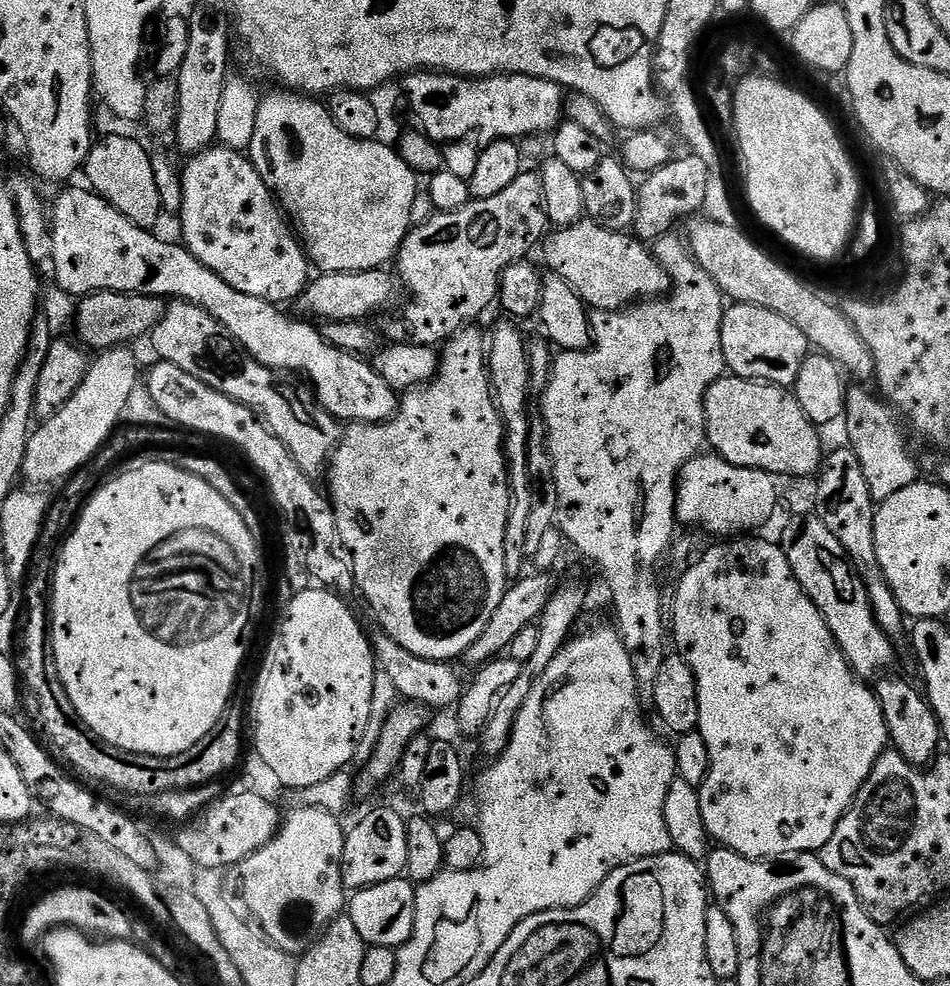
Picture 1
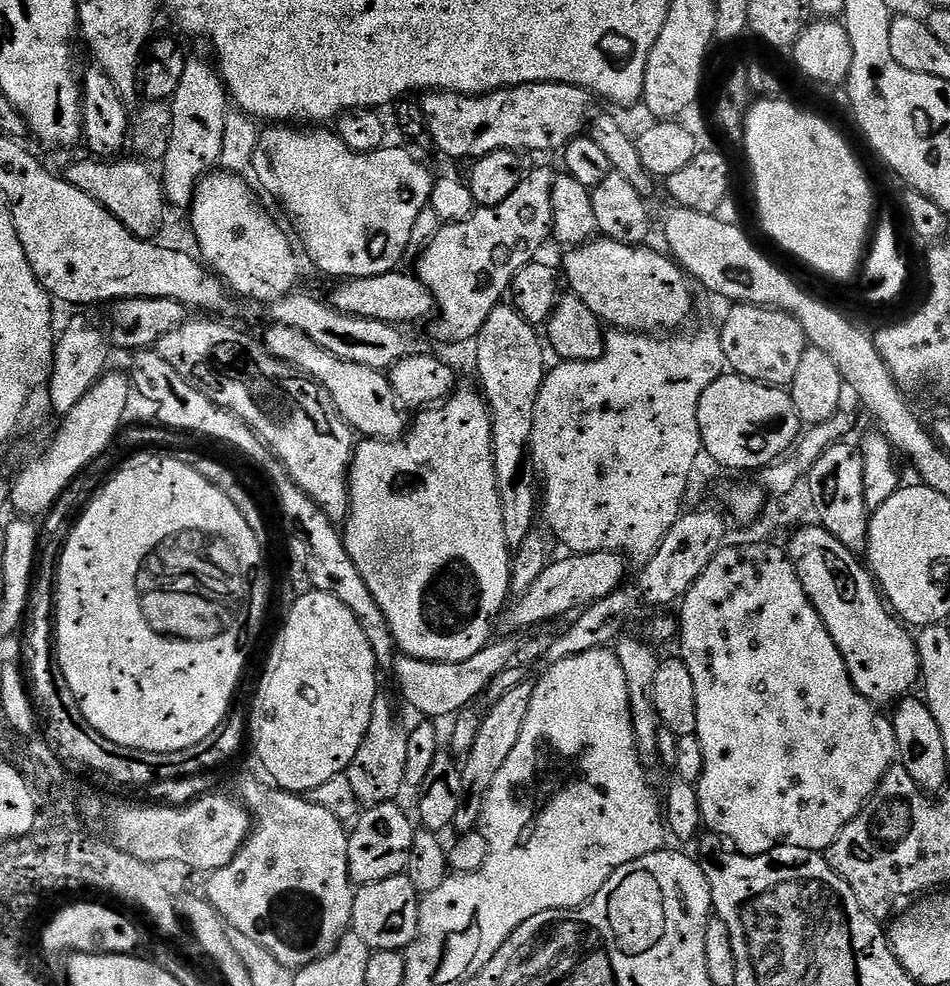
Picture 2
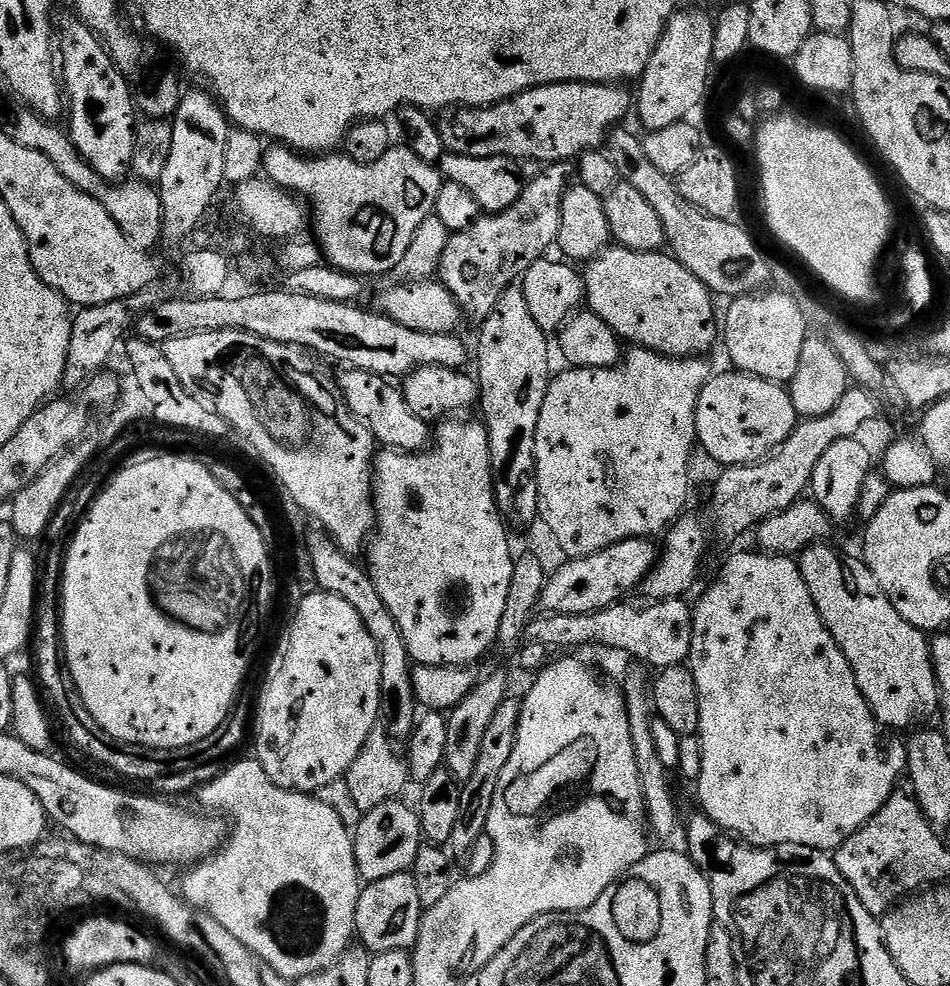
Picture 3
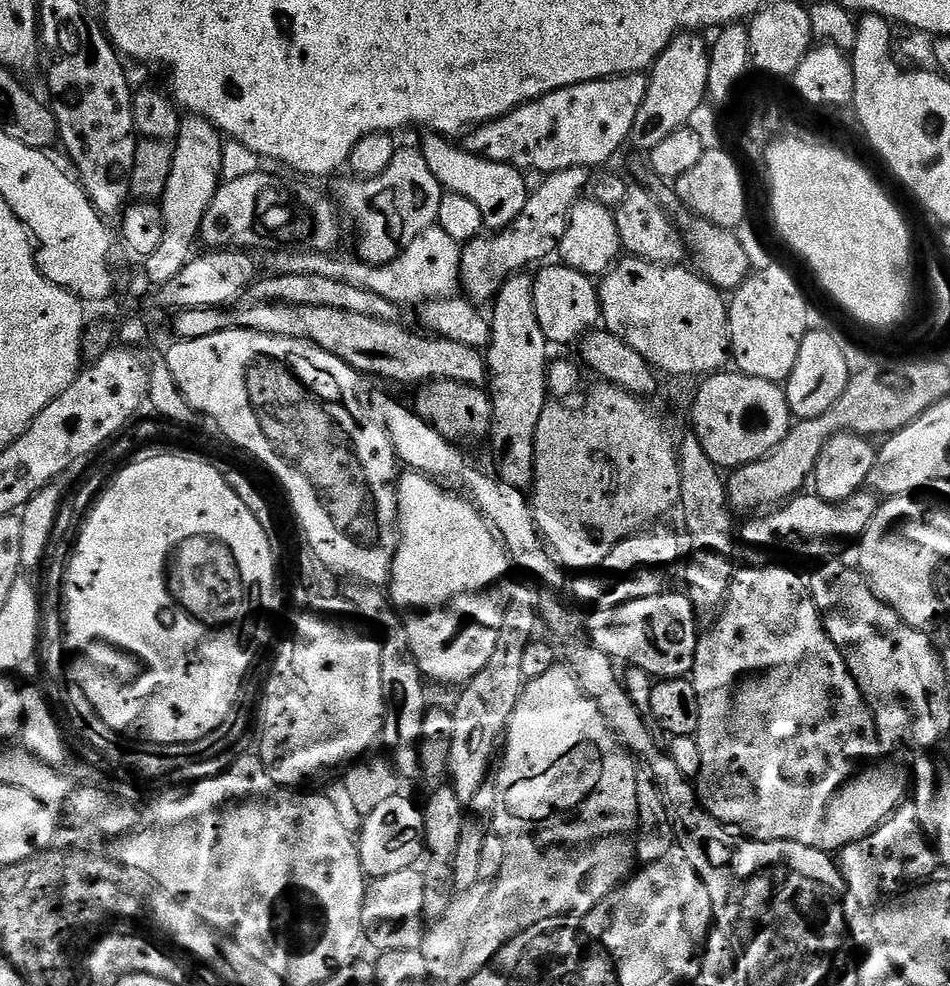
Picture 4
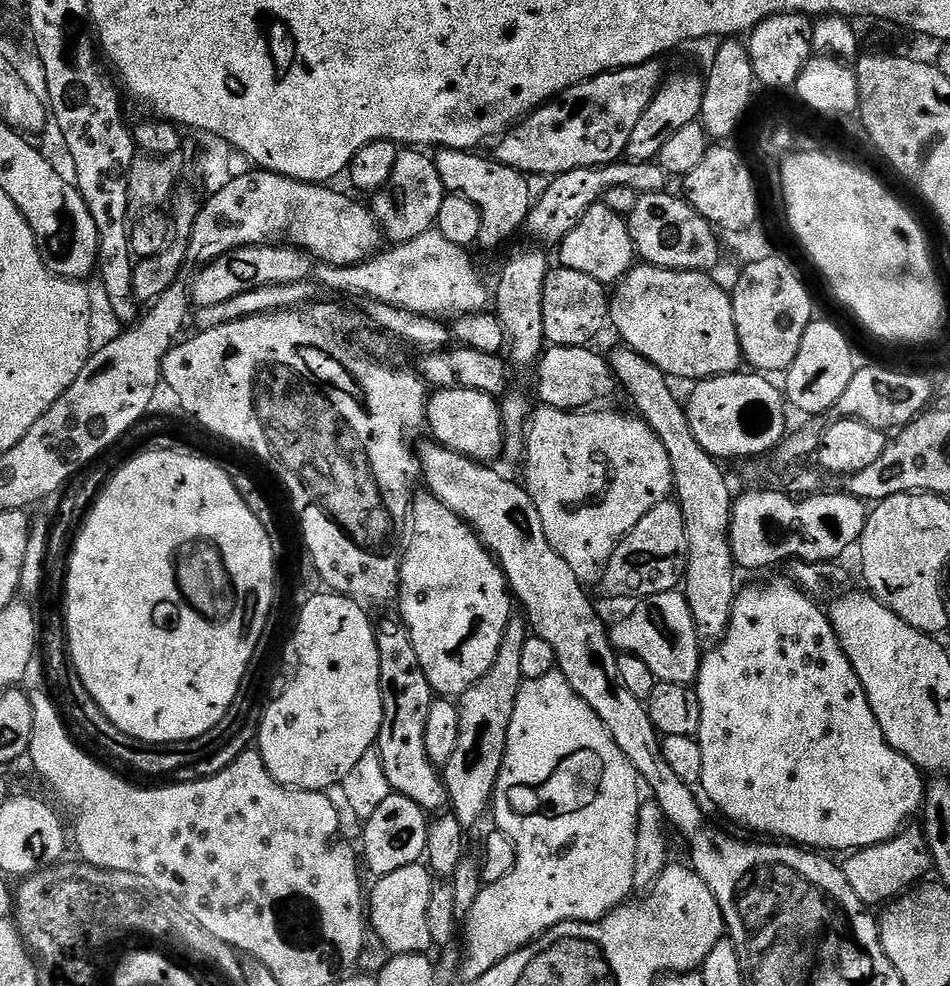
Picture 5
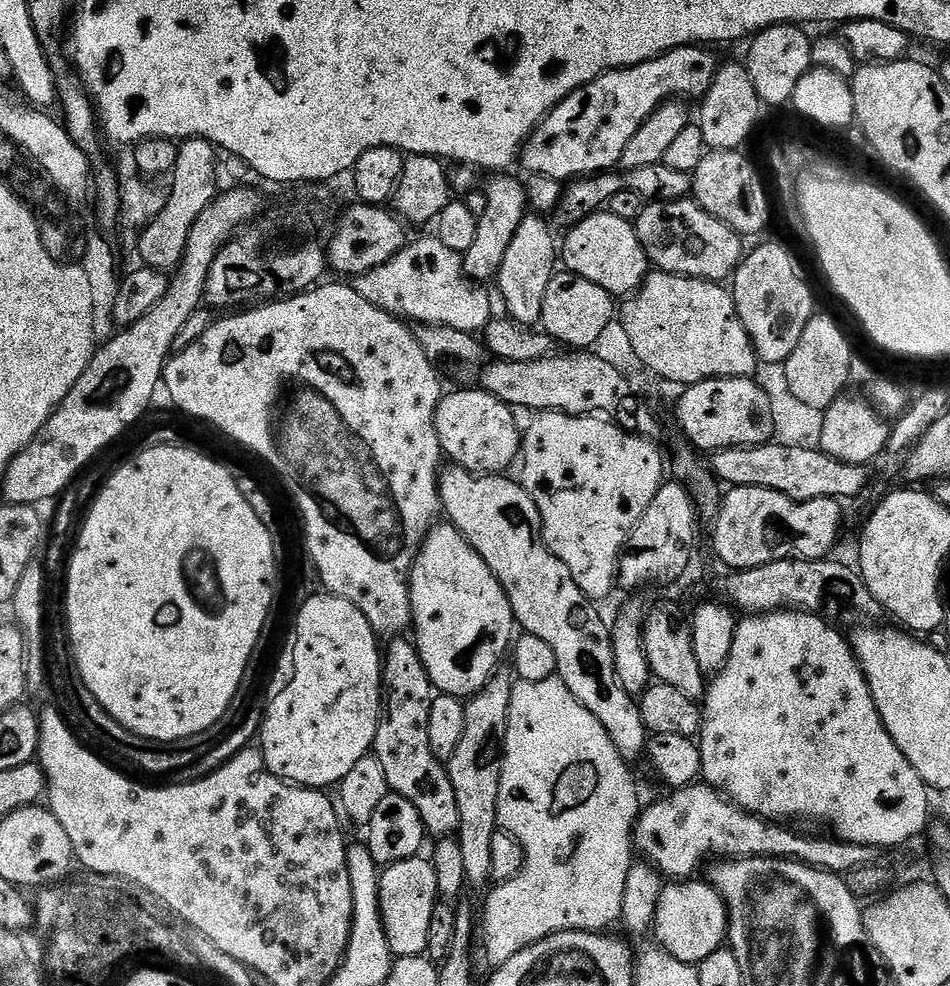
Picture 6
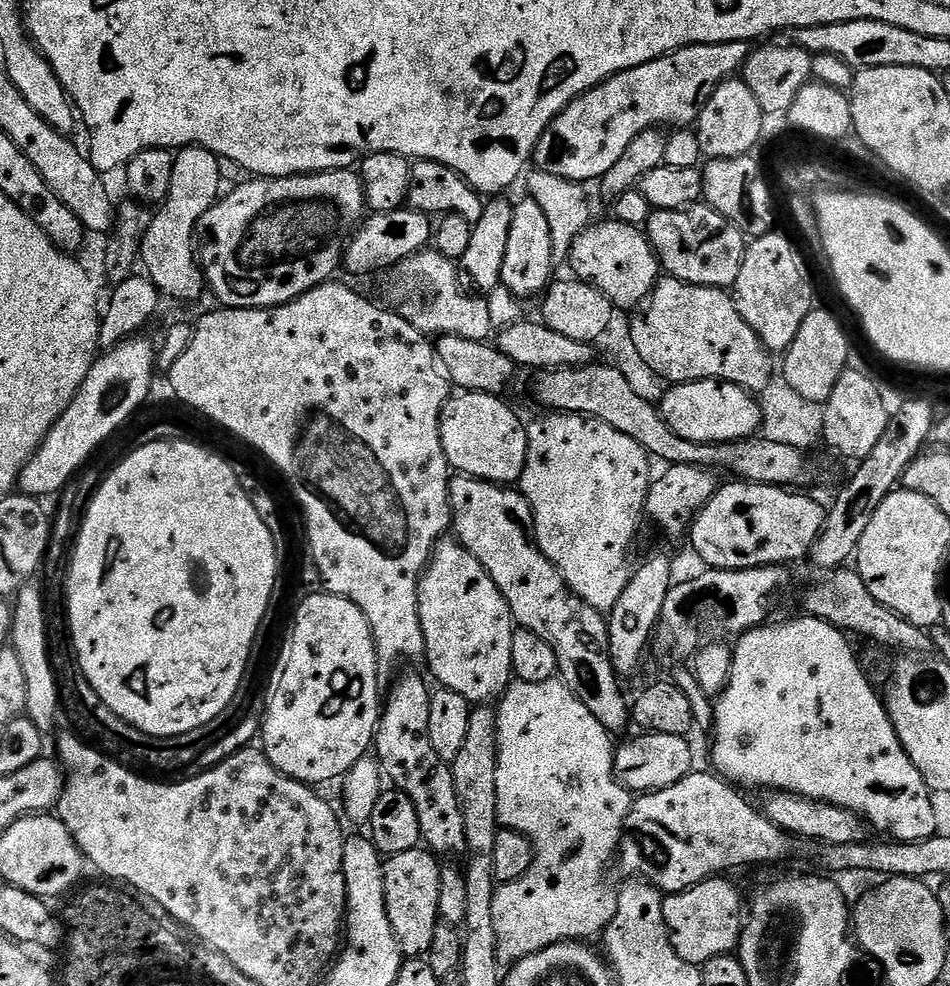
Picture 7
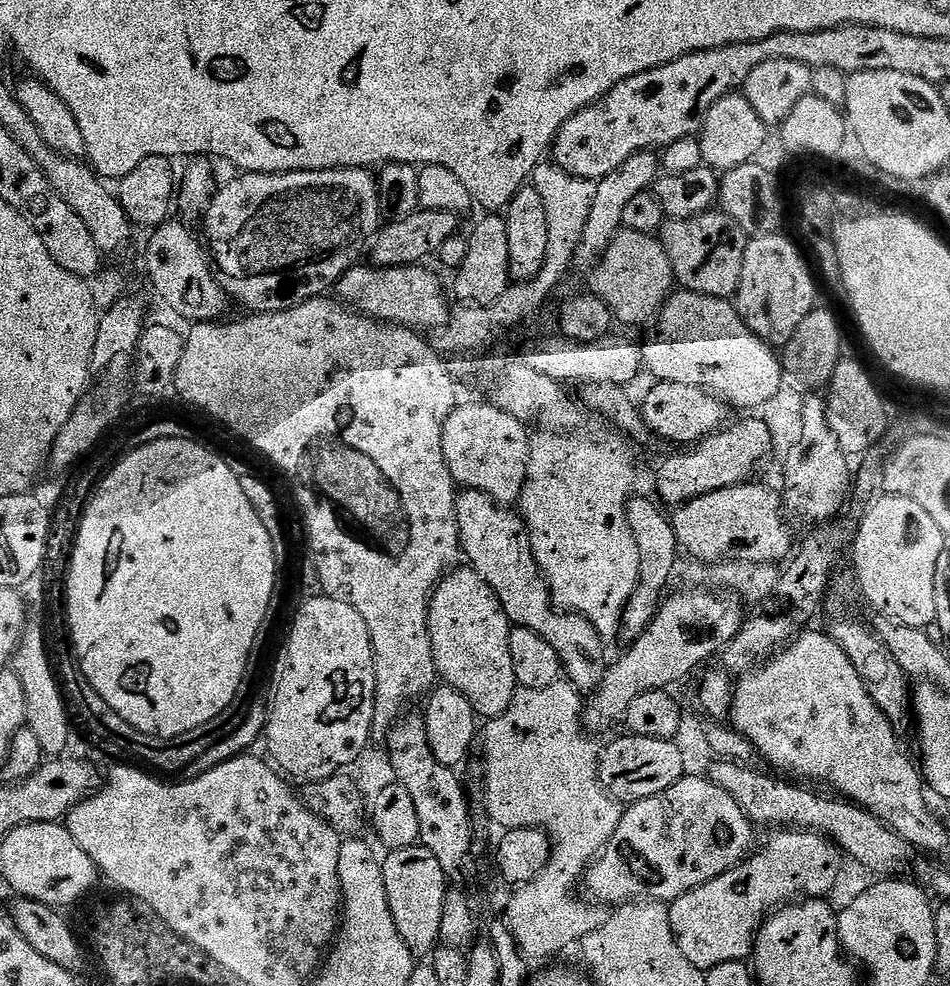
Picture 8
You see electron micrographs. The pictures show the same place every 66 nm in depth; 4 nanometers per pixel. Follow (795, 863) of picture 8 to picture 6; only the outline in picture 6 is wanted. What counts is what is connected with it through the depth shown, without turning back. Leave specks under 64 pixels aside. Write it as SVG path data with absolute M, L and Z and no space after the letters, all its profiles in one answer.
M688 878L683 882L665 883L664 889L660 892L658 906L656 907L656 922L654 925L654 936L657 936L659 947L665 948L674 958L678 958L687 964L699 966L710 954L725 947L728 939L728 908L724 905L724 899L720 893L707 882L699 879Z

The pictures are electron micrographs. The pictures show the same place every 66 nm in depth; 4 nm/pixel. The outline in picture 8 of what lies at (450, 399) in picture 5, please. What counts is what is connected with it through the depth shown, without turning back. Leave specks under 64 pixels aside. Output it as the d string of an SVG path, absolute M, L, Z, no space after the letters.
M491 402L483 403L484 404L461 403L452 411L450 418L446 418L446 426L444 427L444 433L442 434L442 450L446 454L446 466L450 470L452 479L456 481L461 489L467 490L473 488L482 494L486 494L490 498L494 498L499 504L512 506L519 501L520 495L522 494L522 486L526 482L526 466L528 465L528 459L530 458L530 432L522 422L518 422L518 418L510 418L510 414L506 414L501 408L496 407L496 405Z

